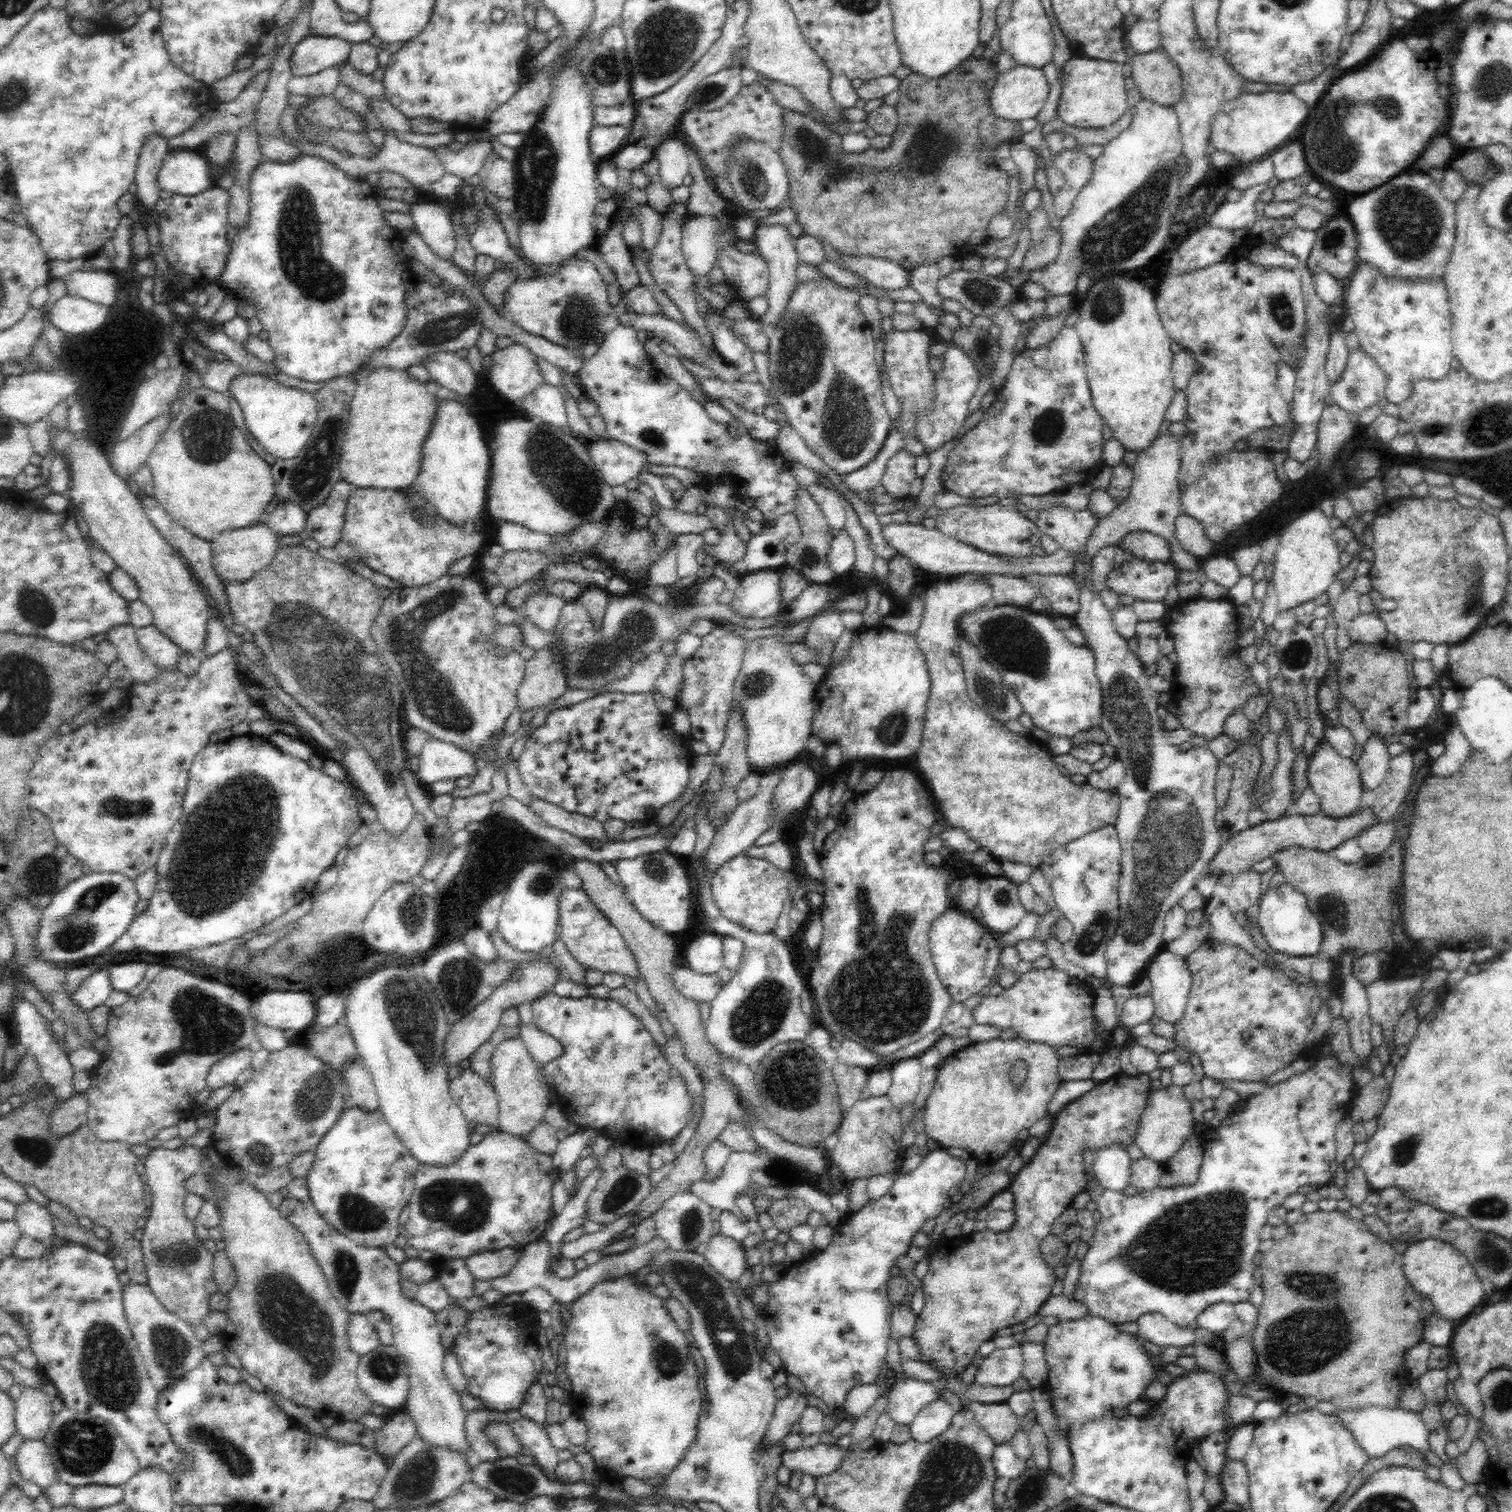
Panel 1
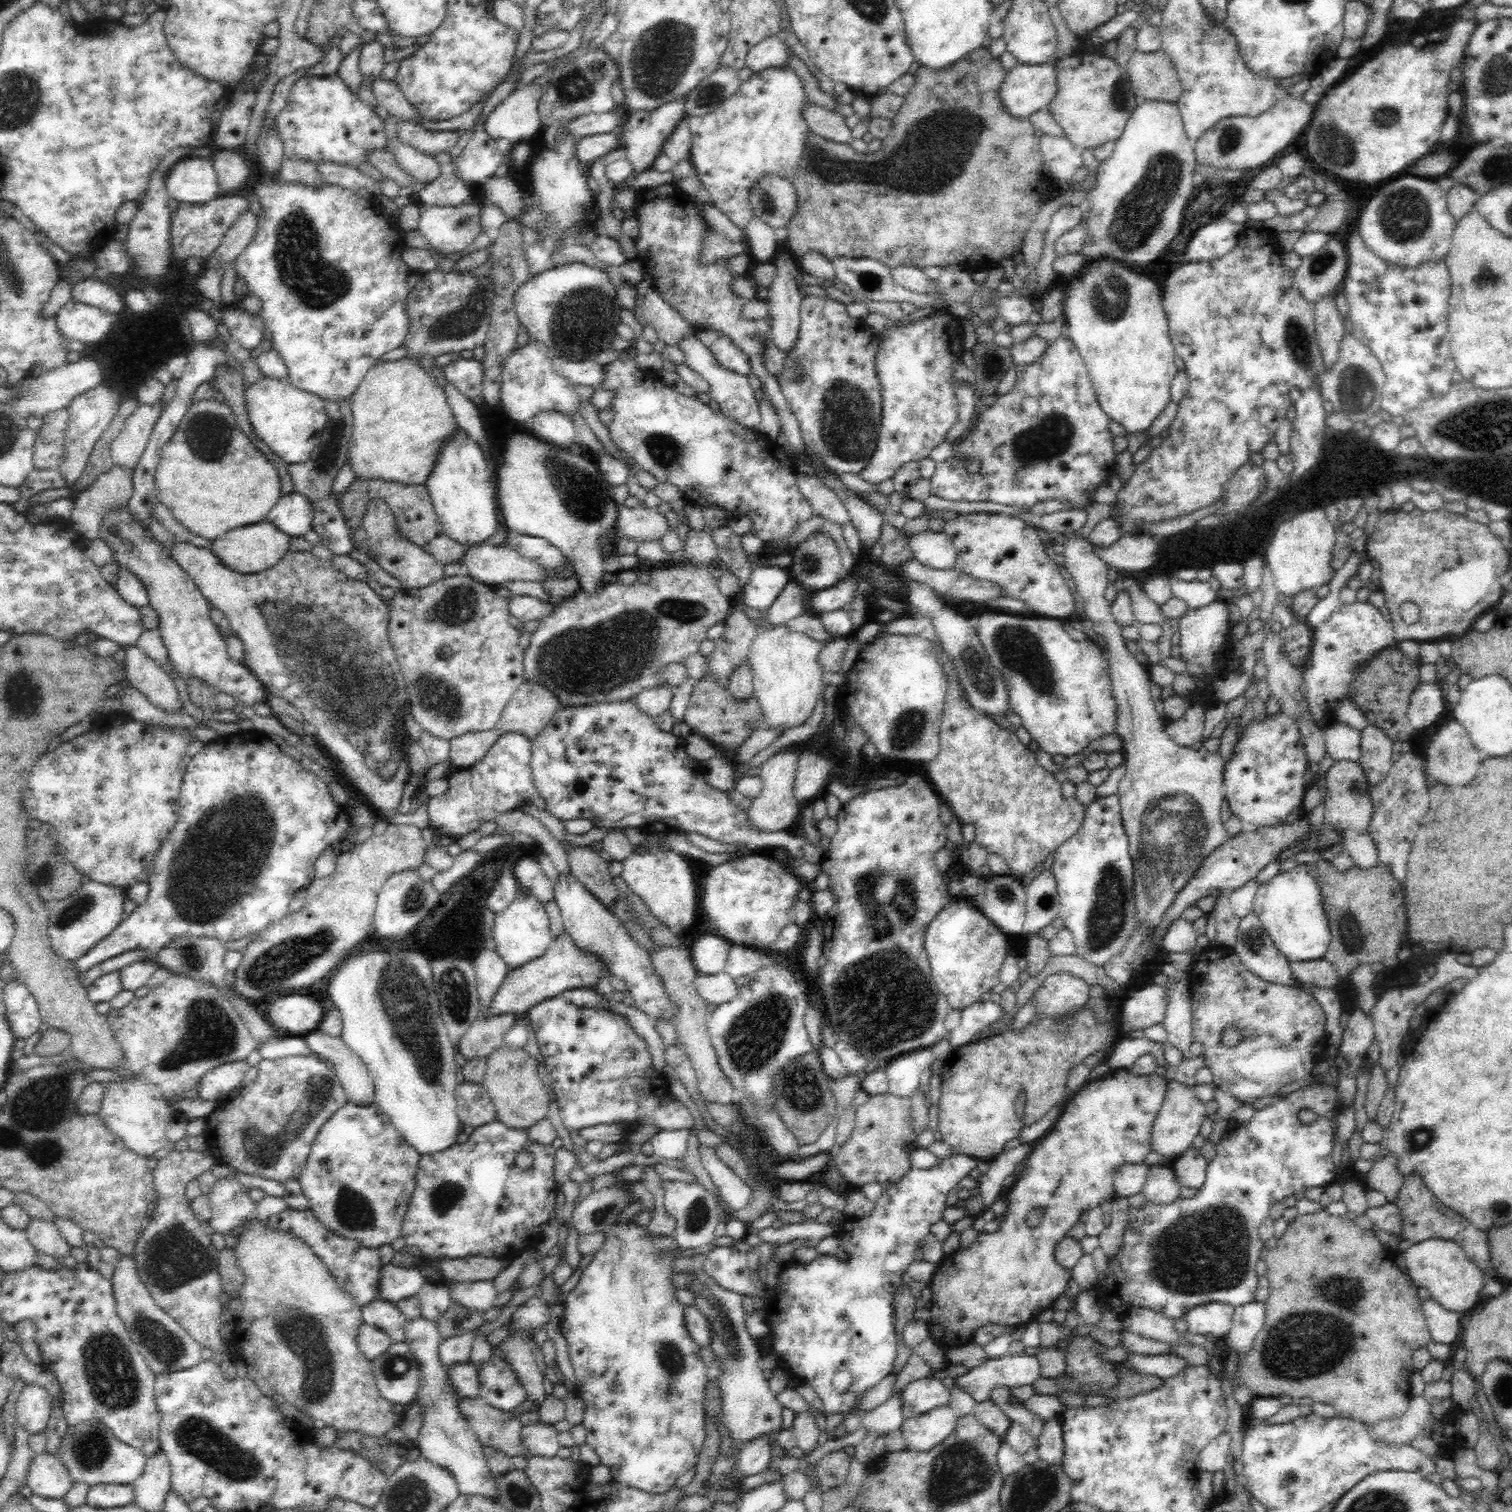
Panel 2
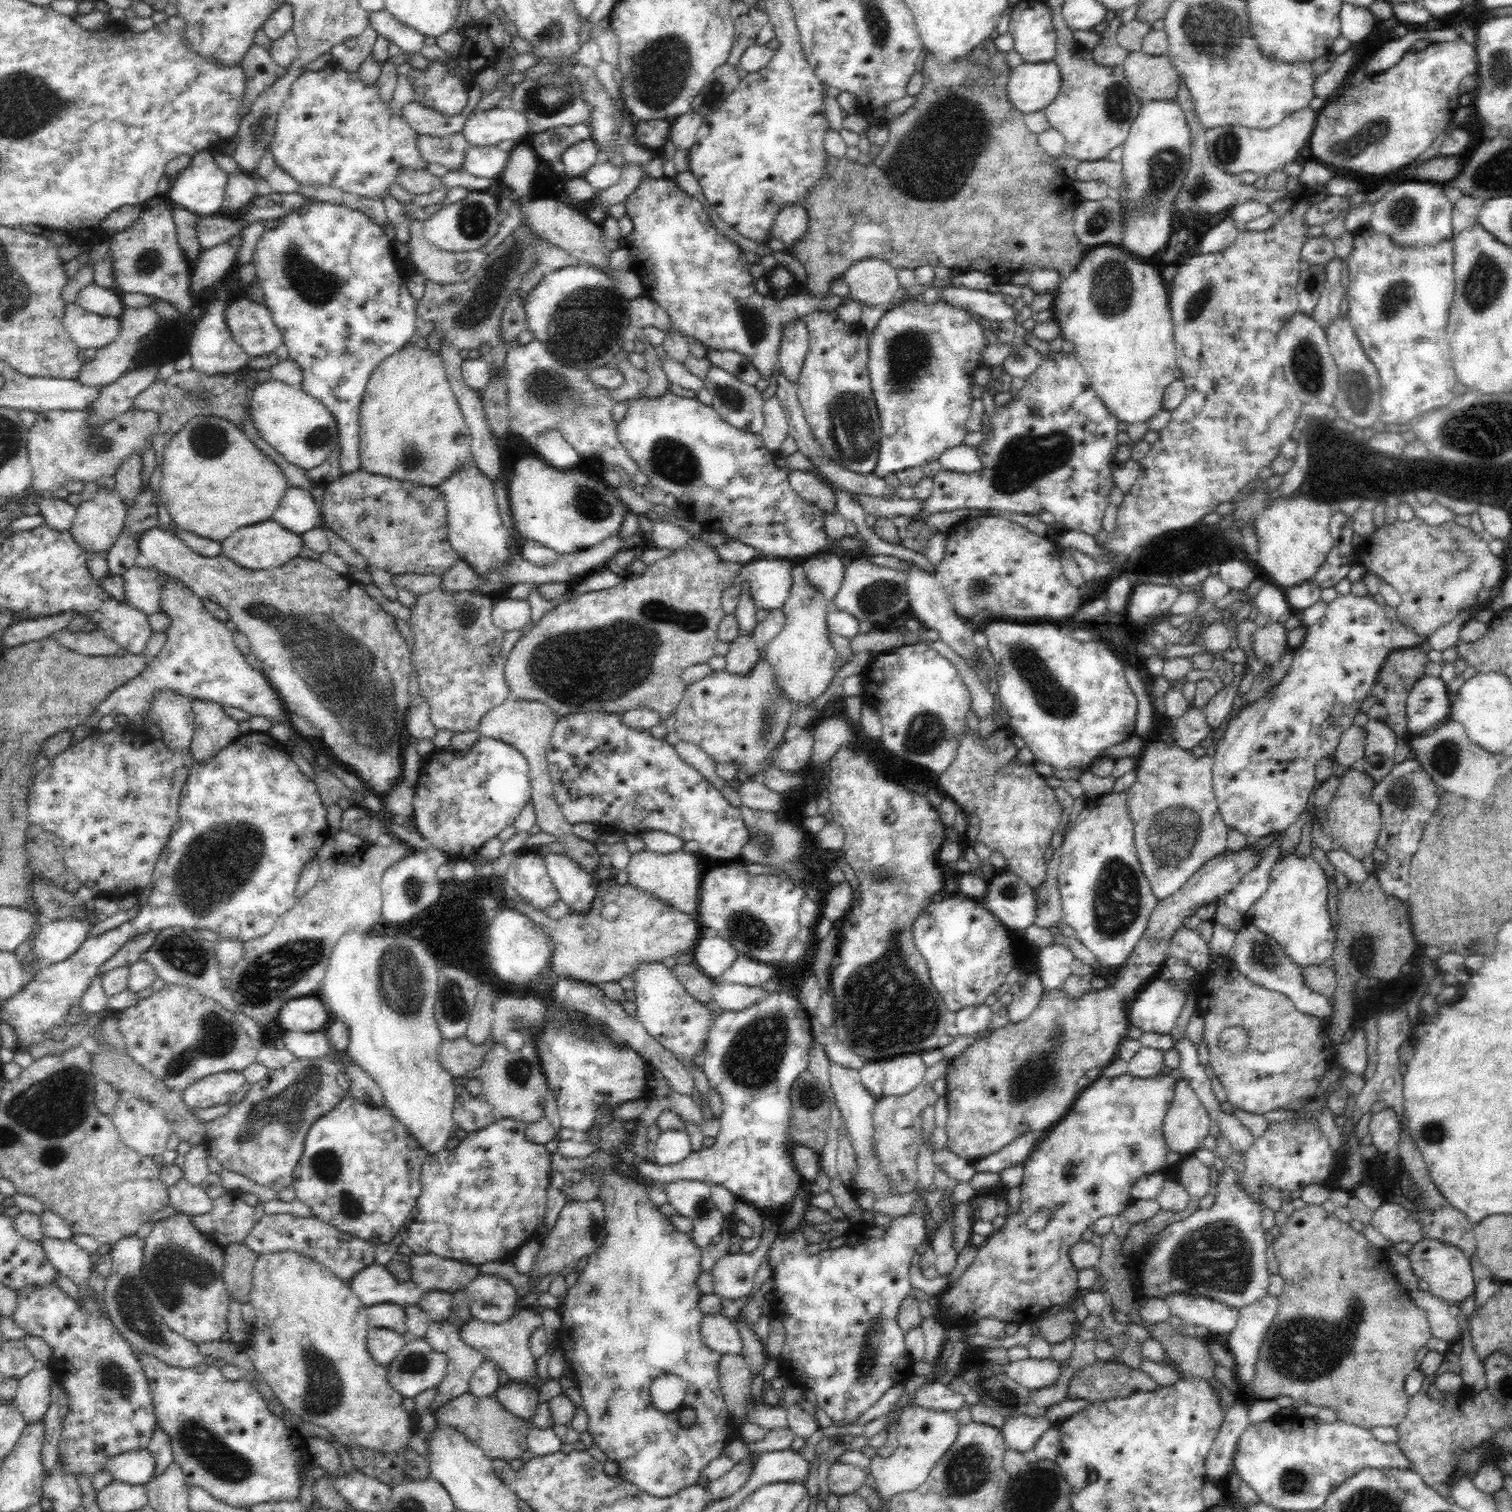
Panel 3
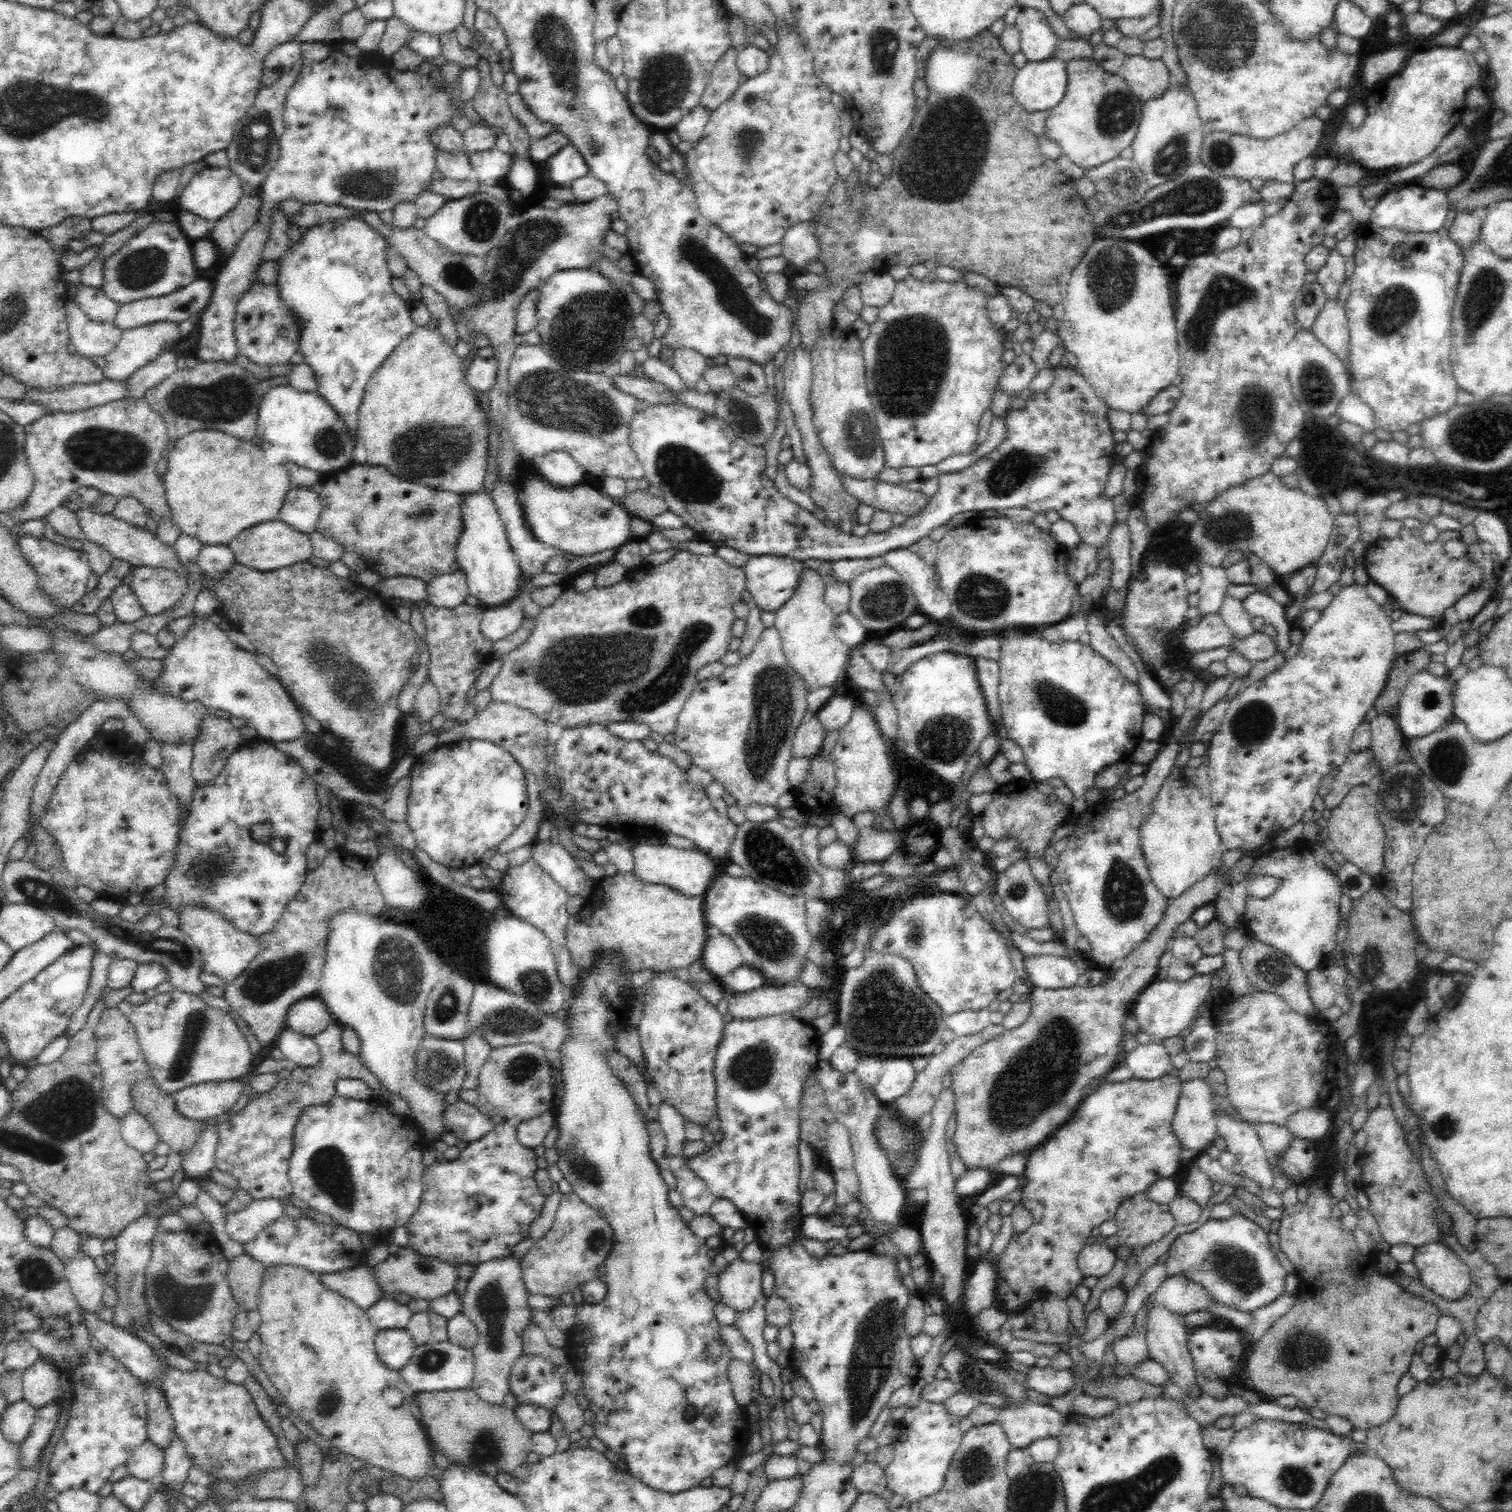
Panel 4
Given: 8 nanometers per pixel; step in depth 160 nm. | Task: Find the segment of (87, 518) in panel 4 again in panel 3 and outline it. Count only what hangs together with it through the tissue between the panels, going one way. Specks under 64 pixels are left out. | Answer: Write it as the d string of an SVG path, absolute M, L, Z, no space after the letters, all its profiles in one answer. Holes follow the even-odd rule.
M160 526L150 527L148 530L142 531L139 534L137 544L139 544L140 560L143 564L154 567L163 575L179 578L196 595L203 599L210 599L214 604L220 605L228 612L228 619L236 624L236 630L248 638L251 654L262 663L265 677L277 691L287 711L294 712L298 716L303 716L308 722L311 722L320 731L318 739L324 742L327 748L332 750L332 754L340 759L340 762L343 762L346 766L350 766L354 771L354 775L366 784L366 788L369 788L368 790L379 796L380 799L384 798L385 794L403 778L402 758L400 758L400 750L402 750L400 748L400 738L402 738L405 716L410 706L411 697L408 695L410 680L408 678L413 667L411 666L411 652L408 650L402 634L397 629L396 618L386 613L379 602L376 602L364 591L362 583L350 576L343 576L337 573L319 560L304 559L299 556L288 560L286 564L282 564L279 567L253 571L252 569L241 567L232 561L232 559L222 554L200 556L191 548L188 548L188 545L184 544L176 535L167 533Z

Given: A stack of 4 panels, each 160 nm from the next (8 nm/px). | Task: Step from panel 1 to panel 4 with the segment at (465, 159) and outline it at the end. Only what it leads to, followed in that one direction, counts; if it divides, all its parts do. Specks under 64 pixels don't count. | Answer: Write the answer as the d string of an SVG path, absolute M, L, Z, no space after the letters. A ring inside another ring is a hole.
M493 147L483 152L470 153L469 162L472 174L479 183L495 186L510 172L512 156Z

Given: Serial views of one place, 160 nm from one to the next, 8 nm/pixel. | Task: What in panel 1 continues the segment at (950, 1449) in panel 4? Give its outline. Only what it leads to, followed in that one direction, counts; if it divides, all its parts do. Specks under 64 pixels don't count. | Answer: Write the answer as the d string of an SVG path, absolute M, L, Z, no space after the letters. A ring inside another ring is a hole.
M937 1399L926 1404L908 1424L911 1439L916 1442L930 1442L950 1428L956 1413L956 1409L946 1400Z

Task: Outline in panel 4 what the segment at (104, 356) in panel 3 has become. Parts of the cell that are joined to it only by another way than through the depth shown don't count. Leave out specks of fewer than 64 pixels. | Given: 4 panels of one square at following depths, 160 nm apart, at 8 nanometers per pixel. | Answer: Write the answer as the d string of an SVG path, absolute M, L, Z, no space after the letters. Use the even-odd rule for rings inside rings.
M154 322L122 330L118 344L105 356L104 378L127 380L181 337L177 322Z

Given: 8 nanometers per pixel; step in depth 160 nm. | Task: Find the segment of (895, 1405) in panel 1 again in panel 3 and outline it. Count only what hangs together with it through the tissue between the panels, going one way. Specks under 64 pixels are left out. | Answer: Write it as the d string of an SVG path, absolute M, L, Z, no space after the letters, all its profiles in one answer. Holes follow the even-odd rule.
M939 1379L928 1381L915 1395L914 1405L934 1410L957 1412L964 1404L967 1404L962 1394L948 1389L948 1386L940 1383Z

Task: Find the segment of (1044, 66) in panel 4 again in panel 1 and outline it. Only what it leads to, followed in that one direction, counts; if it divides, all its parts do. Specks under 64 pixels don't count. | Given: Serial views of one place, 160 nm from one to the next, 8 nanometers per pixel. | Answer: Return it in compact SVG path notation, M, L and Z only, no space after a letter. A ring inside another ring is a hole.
M1016 64L1011 70L1005 73L999 73L994 86L992 86L992 92L989 98L992 113L996 117L1009 121L1036 118L1036 114L1044 108L1049 92L1050 85L1046 80L1043 69Z

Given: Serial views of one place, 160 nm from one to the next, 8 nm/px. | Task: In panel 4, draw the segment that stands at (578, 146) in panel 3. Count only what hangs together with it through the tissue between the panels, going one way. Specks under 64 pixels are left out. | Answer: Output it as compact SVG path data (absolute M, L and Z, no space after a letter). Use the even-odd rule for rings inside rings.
M572 144L548 158L546 176L550 176L552 186L570 186L574 180L590 174L590 168L584 163L580 150Z

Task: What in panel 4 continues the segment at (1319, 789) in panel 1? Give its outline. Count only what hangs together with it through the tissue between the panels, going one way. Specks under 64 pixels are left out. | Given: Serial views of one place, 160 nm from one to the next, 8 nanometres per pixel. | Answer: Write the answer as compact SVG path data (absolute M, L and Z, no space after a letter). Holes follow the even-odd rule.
M1354 786L1342 799L1342 802L1331 809L1331 817L1327 820L1329 842L1331 848L1344 854L1346 860L1355 864L1374 880L1377 886L1378 874L1384 868L1385 830L1377 814L1377 793L1368 786Z

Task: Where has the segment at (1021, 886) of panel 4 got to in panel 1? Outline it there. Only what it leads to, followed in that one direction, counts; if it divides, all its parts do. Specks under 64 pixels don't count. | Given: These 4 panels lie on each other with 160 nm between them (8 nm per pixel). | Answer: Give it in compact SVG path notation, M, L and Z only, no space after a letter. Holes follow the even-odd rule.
M998 875L997 877L986 876L979 883L978 906L984 914L980 921L993 931L994 934L1012 930L1028 914L1024 909L1022 901L1020 901L1018 885L1009 878L1006 878L1004 875Z

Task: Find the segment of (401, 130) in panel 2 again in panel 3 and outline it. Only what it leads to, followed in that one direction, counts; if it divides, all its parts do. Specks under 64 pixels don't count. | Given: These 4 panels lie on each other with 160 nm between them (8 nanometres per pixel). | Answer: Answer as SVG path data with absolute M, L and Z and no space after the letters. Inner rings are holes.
M462 130L448 136L416 134L416 142L427 164L440 164L448 171L462 171L465 150L469 147Z

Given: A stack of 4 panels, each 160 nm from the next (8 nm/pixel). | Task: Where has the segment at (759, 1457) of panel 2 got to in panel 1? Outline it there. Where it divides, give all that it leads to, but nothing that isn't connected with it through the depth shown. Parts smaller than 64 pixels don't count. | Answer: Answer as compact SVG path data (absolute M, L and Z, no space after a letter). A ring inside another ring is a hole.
M791 1391L789 1396L776 1402L771 1421L763 1436L763 1444L766 1447L778 1444L790 1434L790 1428L794 1422L798 1422L802 1412L809 1405L807 1401L808 1399L798 1392Z

